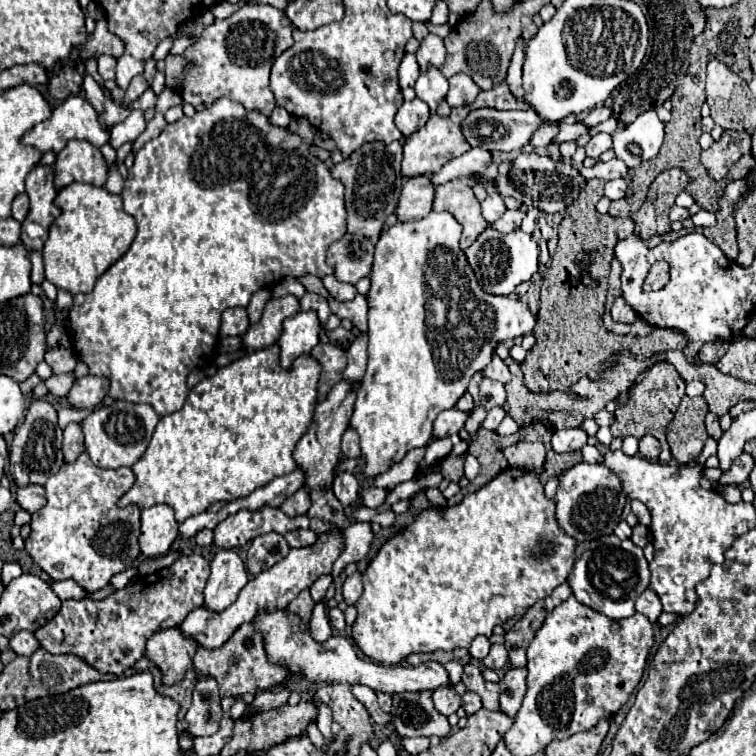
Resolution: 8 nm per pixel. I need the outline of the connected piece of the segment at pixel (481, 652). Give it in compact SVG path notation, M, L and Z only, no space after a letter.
M476 636L474 642L472 642L472 646L470 646L472 658L484 660L488 656L488 652L490 652L490 640L488 640L488 636Z

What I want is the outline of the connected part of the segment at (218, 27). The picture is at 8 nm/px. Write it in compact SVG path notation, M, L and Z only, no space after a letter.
M244 4L232 16L210 24L194 44L184 50L186 68L180 94L192 106L210 106L214 100L226 96L240 102L248 110L262 110L272 114L276 102L270 90L270 68L274 60L274 46L278 36L278 52L294 44L292 22L282 10L262 4Z

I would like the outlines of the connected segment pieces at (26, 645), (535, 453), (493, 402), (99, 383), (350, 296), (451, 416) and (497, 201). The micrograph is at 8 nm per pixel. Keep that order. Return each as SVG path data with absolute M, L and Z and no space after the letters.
M18 632L10 638L10 648L20 656L30 656L40 648L40 644L32 632Z
M518 442L504 450L506 460L514 468L526 468L526 470L540 470L544 466L546 448L542 442Z
M484 378L480 382L480 404L486 410L492 410L494 406L502 406L506 402L506 390L502 382L494 382L490 378Z
M92 374L78 378L68 394L68 402L74 408L92 408L108 394L108 382L104 378L92 378Z
M324 276L322 282L324 282L324 288L328 290L328 294L338 302L348 302L348 300L354 300L354 296L356 296L356 288L352 284L342 284L334 276Z
M452 408L452 410L444 410L436 422L434 422L434 436L438 438L444 438L444 436L452 436L452 434L458 434L462 428L464 428L464 422L466 422L468 414L458 410L458 408Z
M494 190L488 192L486 200L482 202L482 216L484 216L484 220L486 220L488 224L492 224L492 222L496 222L504 212L506 212L506 206L504 206L502 196L500 196L498 192L494 192Z

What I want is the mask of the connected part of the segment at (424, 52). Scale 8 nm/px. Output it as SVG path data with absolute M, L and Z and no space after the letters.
M428 34L422 42L420 42L420 48L416 52L416 58L418 58L418 64L420 64L420 70L426 70L430 66L436 66L440 68L444 64L444 58L446 58L446 50L444 50L444 40L436 34Z

